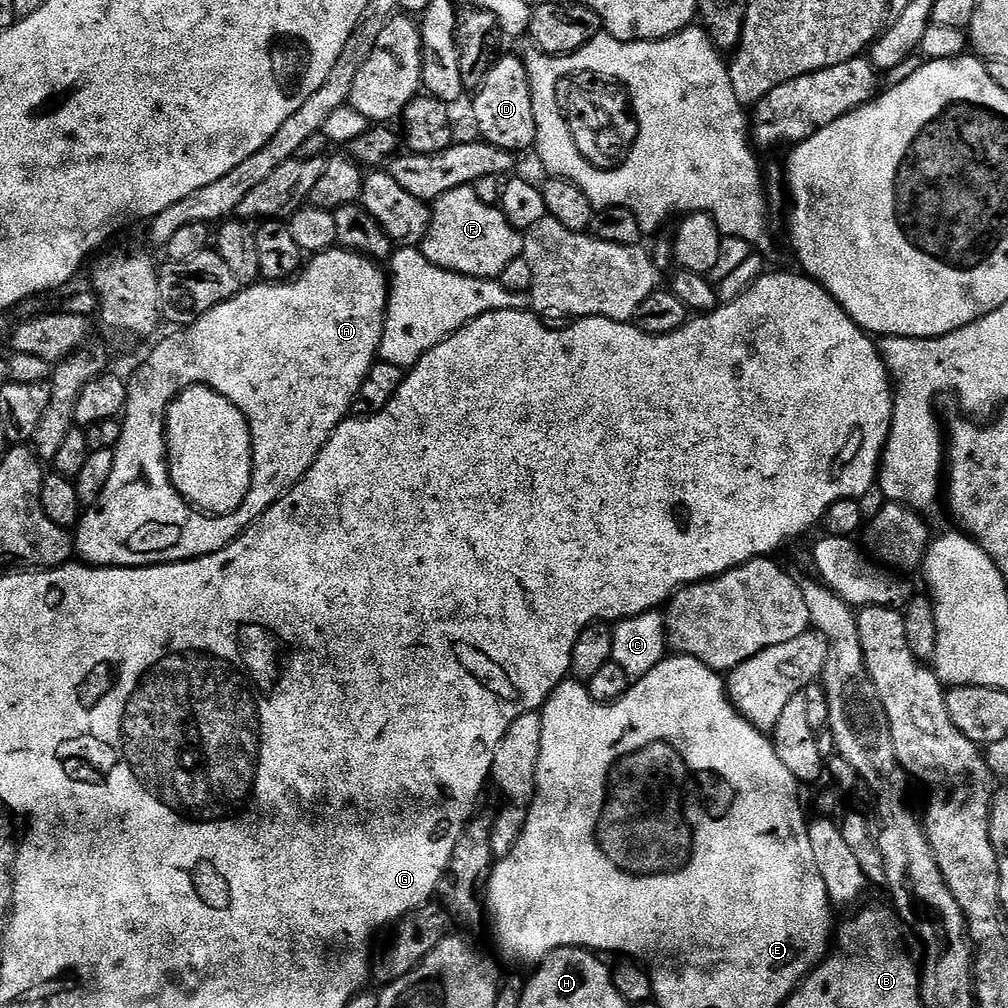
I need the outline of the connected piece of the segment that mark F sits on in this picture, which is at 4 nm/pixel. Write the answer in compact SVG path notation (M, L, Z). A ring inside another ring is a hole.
M471 185L459 187L433 203L430 230L420 249L439 268L468 277L499 279L510 262L523 257L524 235L510 226L499 207L486 204L476 191Z

